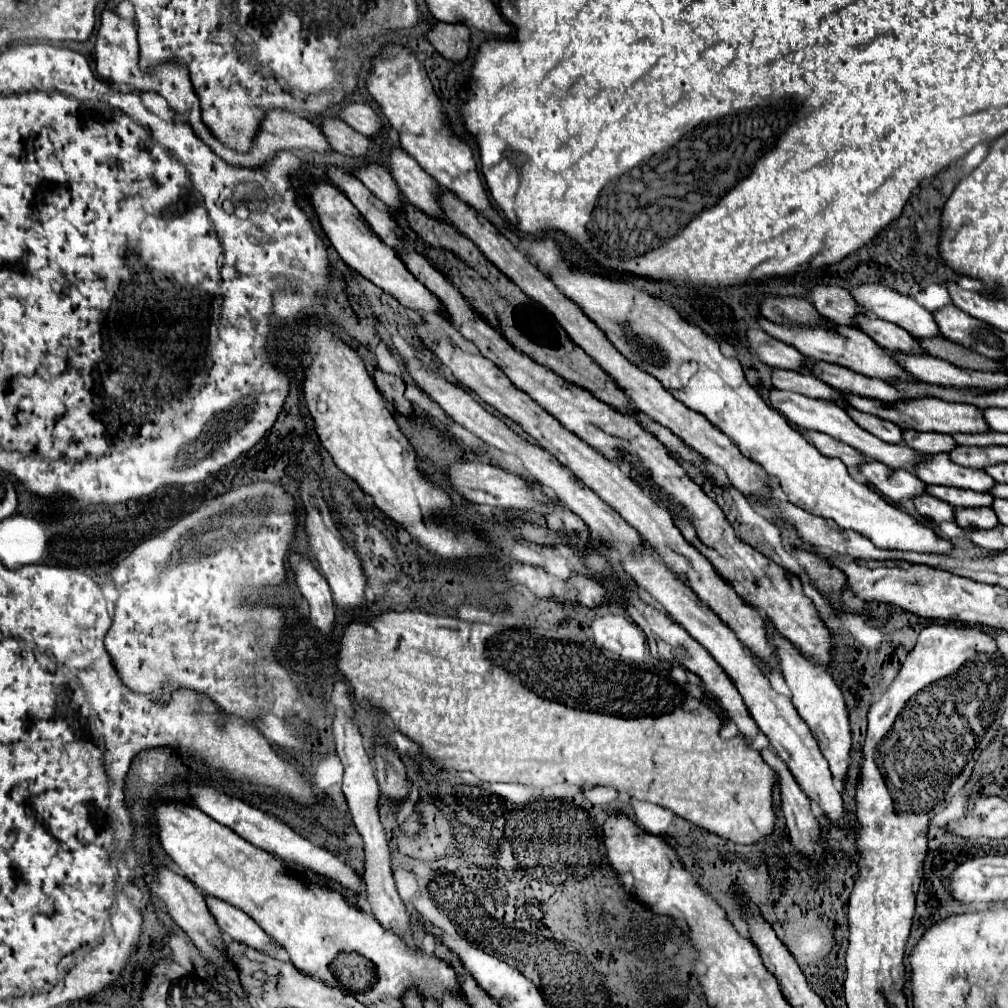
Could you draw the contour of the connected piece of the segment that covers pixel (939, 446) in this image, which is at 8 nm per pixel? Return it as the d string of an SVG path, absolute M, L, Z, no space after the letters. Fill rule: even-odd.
M906 430L904 442L922 454L950 454L956 448L956 440L950 434L938 434L938 432L916 432Z

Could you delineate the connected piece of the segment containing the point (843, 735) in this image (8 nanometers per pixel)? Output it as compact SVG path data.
M768 626L768 630L770 630L770 634L774 636L774 642L776 642L776 654L780 658L780 670L782 670L782 676L784 676L790 692L792 692L794 708L804 718L812 736L816 738L824 758L830 764L832 776L838 782L846 784L850 748L852 748L852 732L850 732L850 718L848 718L848 708L846 708L842 690L836 686L834 678L822 666L816 666L810 660L806 660L788 640L778 636L778 632L774 628Z

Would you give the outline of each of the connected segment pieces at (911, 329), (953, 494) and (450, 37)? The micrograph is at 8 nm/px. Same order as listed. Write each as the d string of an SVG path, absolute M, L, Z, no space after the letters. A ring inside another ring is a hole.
M862 284L852 290L852 296L866 308L866 312L872 312L886 322L898 324L916 340L940 336L932 314L918 306L910 296L898 294L880 284Z
M928 486L928 494L948 502L954 508L990 508L994 500L990 494L980 494L962 488L948 488L948 486Z
M438 22L426 38L430 44L448 60L460 62L468 56L470 50L470 30L464 24L448 24L448 22Z

